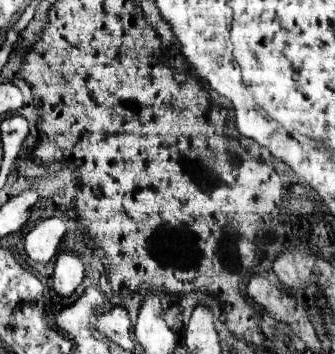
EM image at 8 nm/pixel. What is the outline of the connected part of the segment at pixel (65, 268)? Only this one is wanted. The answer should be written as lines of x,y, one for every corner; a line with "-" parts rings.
61,250
55,258
55,272
53,272
53,288
61,296
69,296
77,290
83,282
85,264
83,258
75,252

